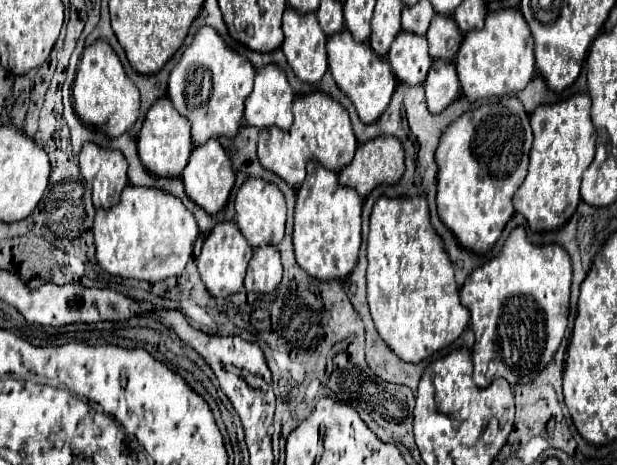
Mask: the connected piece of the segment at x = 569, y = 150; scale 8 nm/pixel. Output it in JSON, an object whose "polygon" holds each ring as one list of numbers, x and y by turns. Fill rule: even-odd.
{"polygon":[[573,95,567,101,559,101,553,105,541,105,531,115,531,129,533,129,535,141,533,141,533,149,529,155,531,157,529,173,527,173,523,185,519,187,517,195,513,197,515,211,521,213,529,221,531,231,555,231,555,229,563,227,571,219,571,215,575,213,575,209,581,201,581,197,579,197,581,175,595,157,595,141,597,141,597,137,595,137,597,133,591,123,589,109,591,109,589,95]]}

